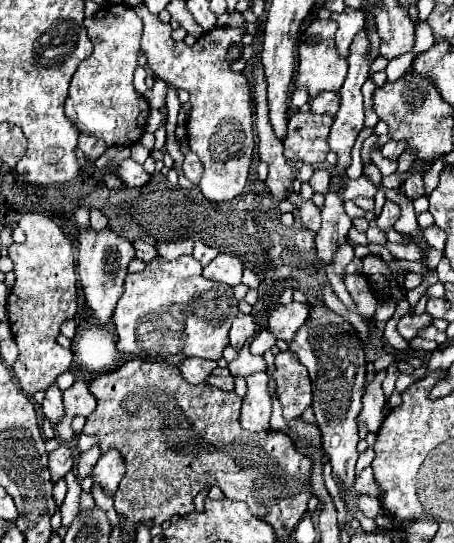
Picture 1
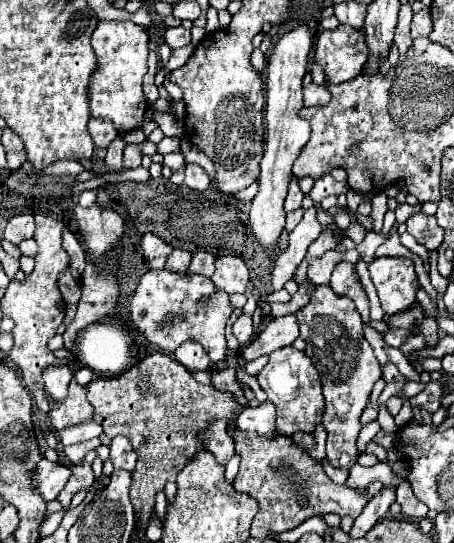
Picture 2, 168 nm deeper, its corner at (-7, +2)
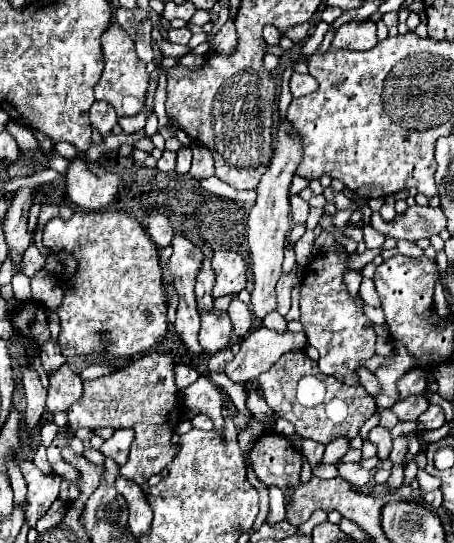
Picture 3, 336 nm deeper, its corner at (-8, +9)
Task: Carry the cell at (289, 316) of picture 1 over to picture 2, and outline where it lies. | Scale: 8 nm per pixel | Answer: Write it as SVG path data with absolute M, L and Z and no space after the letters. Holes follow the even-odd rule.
M288 314L282 318L272 318L268 322L268 326L256 336L256 340L252 340L250 344L244 346L242 358L248 364L264 354L278 350L278 348L292 346L292 342L296 338L298 338L298 322L296 322L294 314Z

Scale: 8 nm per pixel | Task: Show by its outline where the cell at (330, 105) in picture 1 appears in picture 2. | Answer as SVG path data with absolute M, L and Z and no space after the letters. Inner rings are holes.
M310 84L304 86L304 106L326 106L330 102L330 94L324 86Z

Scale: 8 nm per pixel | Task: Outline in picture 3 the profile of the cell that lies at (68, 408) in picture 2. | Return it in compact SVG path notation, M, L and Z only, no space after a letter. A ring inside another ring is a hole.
M61 367L59 371L49 375L49 395L47 395L47 411L67 411L73 403L77 403L83 395L83 381L69 367Z

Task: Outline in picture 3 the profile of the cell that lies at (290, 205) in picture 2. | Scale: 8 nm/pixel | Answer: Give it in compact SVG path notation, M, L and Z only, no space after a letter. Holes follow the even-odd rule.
M291 195L291 217L295 223L305 223L309 215L309 205L299 195Z

